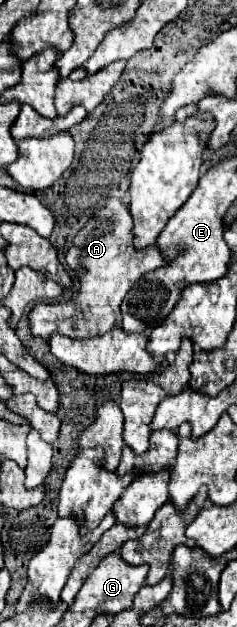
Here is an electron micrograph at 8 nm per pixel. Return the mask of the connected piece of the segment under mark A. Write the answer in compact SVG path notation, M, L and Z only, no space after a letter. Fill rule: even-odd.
M109 198L105 206L87 222L83 232L73 238L71 248L67 250L67 266L81 282L79 294L59 304L37 304L29 314L33 334L49 340L53 332L61 332L69 338L109 332L121 322L119 306L129 288L139 280L139 270L143 276L145 272L161 268L161 264L165 264L165 256L161 256L161 248L157 248L157 244L141 248L139 264L139 250L133 248L133 218L129 216L129 208L121 198Z

